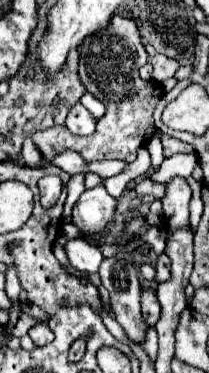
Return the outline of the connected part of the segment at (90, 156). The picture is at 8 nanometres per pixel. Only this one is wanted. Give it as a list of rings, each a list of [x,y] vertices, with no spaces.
[[[112,16],[112,24],[104,28],[104,32],[96,32],[96,36],[88,36],[84,40],[82,50],[80,50],[80,66],[78,74],[82,84],[86,86],[88,92],[92,92],[98,100],[106,104],[106,114],[104,118],[98,120],[96,132],[88,138],[74,136],[66,126],[52,126],[48,130],[36,132],[32,140],[40,148],[44,158],[54,158],[56,154],[64,150],[74,150],[78,152],[86,162],[96,162],[96,160],[128,160],[133,162],[137,156],[137,150],[146,144],[151,137],[157,135],[161,139],[164,149],[164,158],[170,158],[178,152],[192,152],[190,144],[184,144],[176,138],[172,138],[152,124],[152,110],[162,98],[162,88],[156,86],[154,82],[144,82],[138,76],[138,68],[146,64],[148,54],[140,42],[140,34],[136,24],[130,18],[124,16]]]

